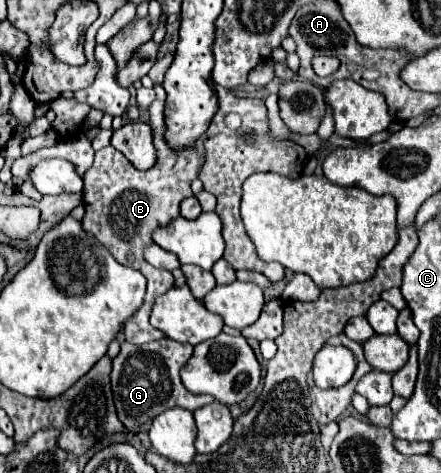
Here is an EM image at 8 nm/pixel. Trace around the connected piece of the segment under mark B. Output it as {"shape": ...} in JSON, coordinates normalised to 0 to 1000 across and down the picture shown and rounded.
{"shape":[[[347,178],[347,190],[356,203],[338,228],[338,241],[342,241],[342,266],[347,266],[347,304],[356,309],[356,347],[320,364],[274,321],[256,317],[256,309],[243,309],[215,326],[215,342],[206,359],[193,368],[193,397],[188,397],[188,427],[193,427],[188,486],[211,495],[270,558],[306,567],[333,588],[329,634],[320,651],[311,655],[311,664],[302,664],[302,672],[293,672],[293,681],[283,681],[279,689],[283,715],[297,727],[329,727],[329,723],[374,715],[365,698],[338,685],[338,664],[342,664],[347,634],[374,622],[392,605],[392,579],[379,571],[356,571],[338,554],[329,554],[324,524],[347,516],[342,490],[351,482],[379,478],[406,457],[406,431],[415,419],[438,414],[433,385],[447,376],[451,355],[460,347],[460,334],[447,326],[442,313],[392,321],[379,309],[379,300],[370,296],[370,283],[374,283],[370,224],[374,224],[379,199],[365,178]]]}

